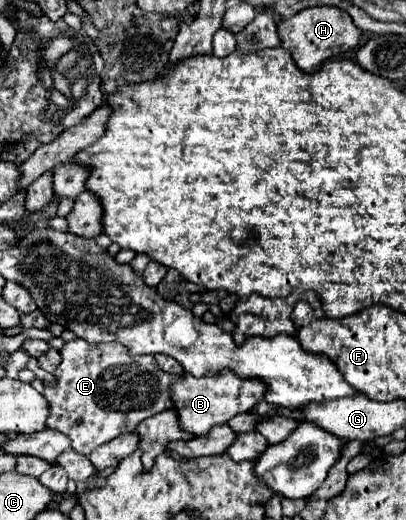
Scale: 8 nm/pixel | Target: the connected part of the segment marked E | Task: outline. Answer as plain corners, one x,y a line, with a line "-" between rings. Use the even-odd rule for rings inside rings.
76,338
60,348
60,356
62,364
54,372
54,382
44,384
42,392
50,406
46,428
66,434
72,442
72,448
86,456
96,446
108,444
120,434
134,432
142,420
162,410
170,410
170,384
182,378
160,370
150,354
126,354
126,348
118,346
118,342
94,346

